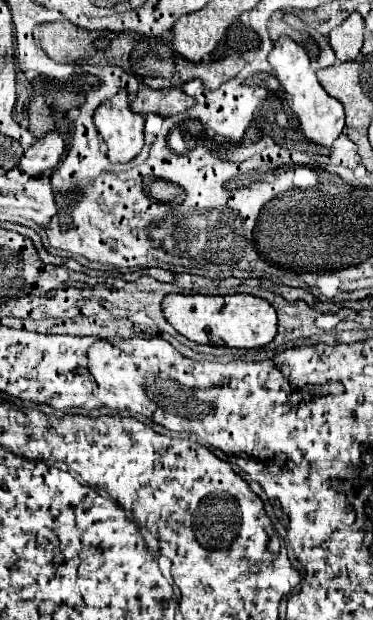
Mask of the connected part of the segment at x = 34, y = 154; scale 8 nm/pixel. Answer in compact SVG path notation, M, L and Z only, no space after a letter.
M49 132L41 136L19 160L19 170L29 176L43 174L49 168L55 168L65 154L65 138L59 132Z

